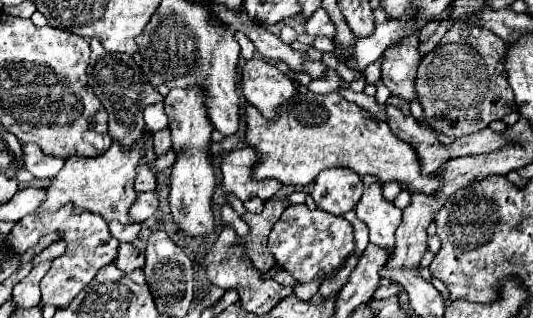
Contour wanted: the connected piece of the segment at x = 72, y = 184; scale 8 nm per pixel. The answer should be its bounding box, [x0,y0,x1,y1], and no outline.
[38,129,150,225]

